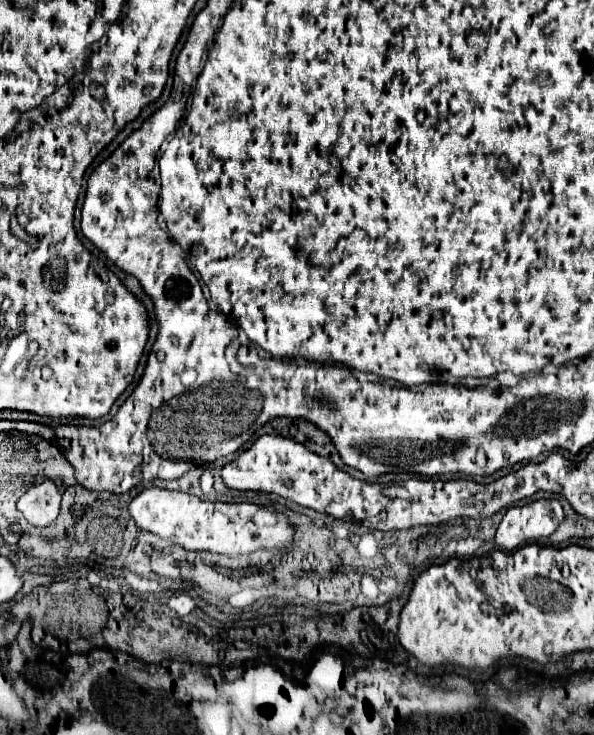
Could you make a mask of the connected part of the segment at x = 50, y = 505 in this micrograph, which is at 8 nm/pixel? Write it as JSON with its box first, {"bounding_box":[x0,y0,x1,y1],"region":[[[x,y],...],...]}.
{"bounding_box":[17,481,61,527],"region":[[[43,481],[39,485],[33,485],[27,489],[27,493],[19,499],[17,509],[23,513],[23,517],[35,525],[35,527],[47,527],[53,523],[59,515],[59,503],[61,493],[57,491],[53,481]]]}

